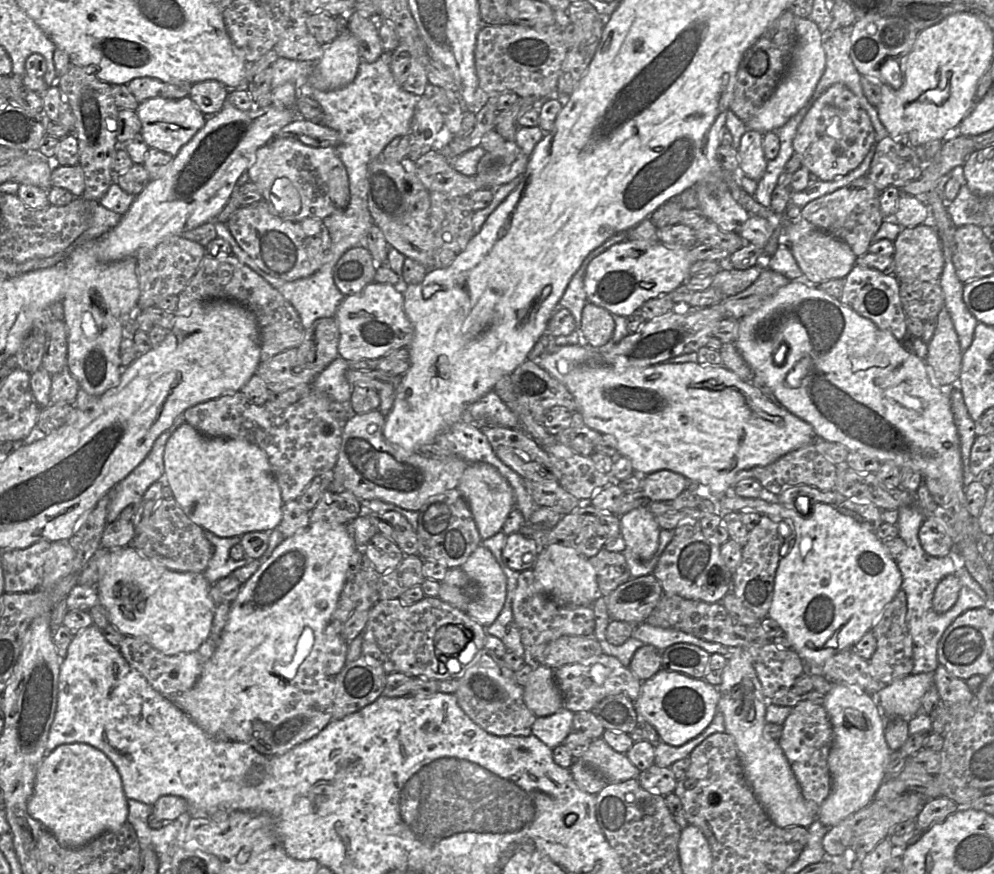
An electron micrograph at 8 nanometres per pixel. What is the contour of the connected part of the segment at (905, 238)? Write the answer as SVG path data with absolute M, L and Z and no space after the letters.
M931 223L902 228L894 241L894 275L900 282L937 282L944 267L942 244Z

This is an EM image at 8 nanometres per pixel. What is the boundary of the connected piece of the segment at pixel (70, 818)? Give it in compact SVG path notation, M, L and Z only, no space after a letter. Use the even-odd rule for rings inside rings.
M70 743L58 746L43 758L36 773L27 811L60 844L68 848L79 848L104 833L119 829L127 821L128 801L120 774L109 758L87 743Z

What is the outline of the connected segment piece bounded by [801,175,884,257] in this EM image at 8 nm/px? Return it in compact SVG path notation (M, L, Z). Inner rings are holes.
M864 175L830 194L809 202L801 209L801 218L847 243L853 253L860 257L868 252L872 237L884 221L880 211L880 194L881 192Z

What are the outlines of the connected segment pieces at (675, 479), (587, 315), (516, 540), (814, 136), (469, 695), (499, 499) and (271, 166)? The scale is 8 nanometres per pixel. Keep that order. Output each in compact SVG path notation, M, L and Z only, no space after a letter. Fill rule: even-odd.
M667 469L650 473L642 480L641 490L655 502L673 500L685 490L686 477Z
M592 303L584 306L579 330L585 343L603 346L612 339L614 329L614 316L608 310Z
M518 531L507 535L502 556L511 569L523 571L533 569L539 553L540 547L536 541Z
M835 83L819 96L799 124L793 140L793 149L794 154L801 159L801 167L806 167L819 180L832 181L856 169L869 150L876 146L876 142L876 134L870 117L860 105L858 98L844 84Z
M484 648L479 661L460 678L455 695L461 709L486 732L497 736L529 736L537 718L524 702L524 687L519 685L502 658Z
M484 462L468 463L459 484L458 490L467 502L482 540L502 530L509 513L515 508L514 492L508 481L498 469Z
M273 138L257 150L255 161L247 173L249 180L259 188L270 213L288 221L309 217L324 220L335 210L345 209L350 198L347 171L334 147L310 147L292 138Z

